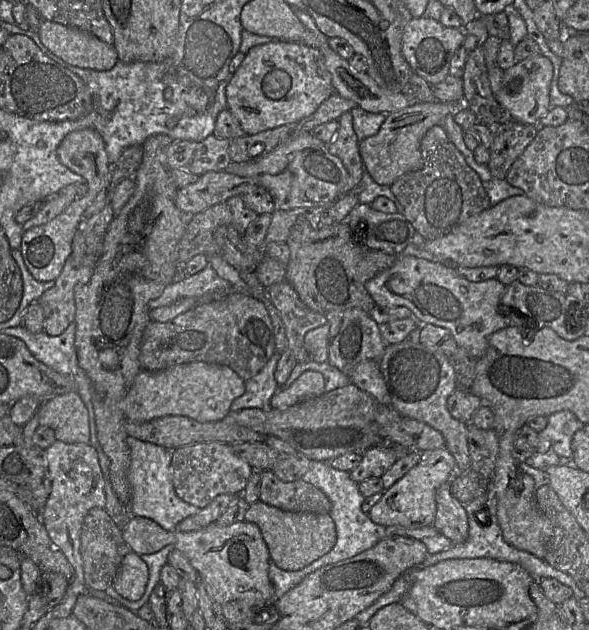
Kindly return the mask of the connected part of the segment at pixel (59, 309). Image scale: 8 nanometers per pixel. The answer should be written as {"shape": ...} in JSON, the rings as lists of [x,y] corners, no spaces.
{"shape":[[[68,257],[60,275],[55,279],[55,285],[38,299],[44,311],[43,331],[58,336],[74,321],[74,289],[79,284],[88,283],[92,274],[92,268],[73,265],[73,259]]]}

